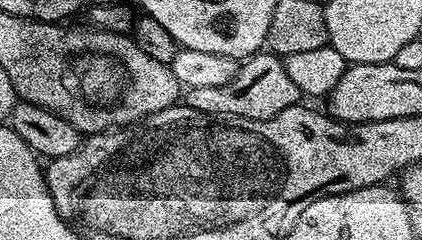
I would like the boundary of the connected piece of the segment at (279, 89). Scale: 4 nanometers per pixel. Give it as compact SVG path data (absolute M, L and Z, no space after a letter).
M269 50L255 52L249 57L239 67L232 82L224 82L224 86L192 88L184 96L184 103L192 110L200 110L209 116L235 116L245 120L267 120L280 114L280 110L288 110L299 100L298 87L292 82L283 57L275 56Z

